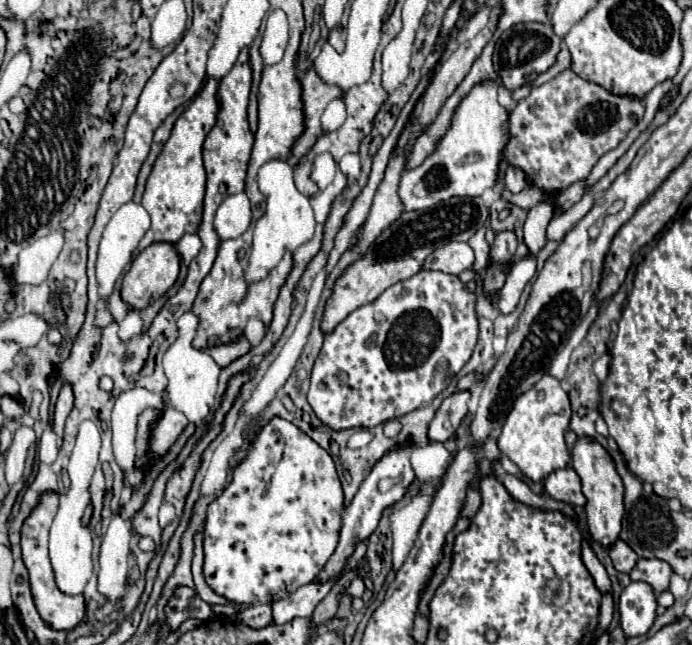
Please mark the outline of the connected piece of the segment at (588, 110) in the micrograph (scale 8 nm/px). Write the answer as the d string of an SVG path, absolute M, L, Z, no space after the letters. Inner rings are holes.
M572 69L562 71L552 81L536 87L524 101L518 101L510 113L510 133L512 141L506 145L508 163L522 169L528 181L550 195L568 189L572 183L582 181L590 175L592 167L602 155L616 149L628 131L644 117L644 103L634 97L612 95L598 85L592 85L578 77Z

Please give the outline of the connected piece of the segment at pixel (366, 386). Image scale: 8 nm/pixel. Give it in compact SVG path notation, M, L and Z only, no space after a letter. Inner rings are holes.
M422 269L414 277L388 287L376 301L352 311L334 331L324 337L324 345L312 369L308 403L316 417L332 431L352 427L376 427L402 417L418 407L430 405L452 377L468 363L478 341L476 293L468 291L460 277Z

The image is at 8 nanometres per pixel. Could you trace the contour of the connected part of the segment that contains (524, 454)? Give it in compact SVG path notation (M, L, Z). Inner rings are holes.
M550 373L526 393L516 397L498 437L498 447L504 455L508 455L520 471L530 477L532 481L546 479L552 471L564 469L568 465L568 449L564 443L564 435L570 423L570 399L568 393L562 389L560 381Z

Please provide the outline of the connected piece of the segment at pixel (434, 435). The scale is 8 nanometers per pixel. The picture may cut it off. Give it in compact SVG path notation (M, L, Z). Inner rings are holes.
M468 389L454 391L450 397L446 397L442 401L442 405L436 411L436 415L430 423L430 429L428 429L428 435L430 435L432 441L444 443L446 439L450 439L456 433L460 421L468 413L468 401L470 401L470 391Z

